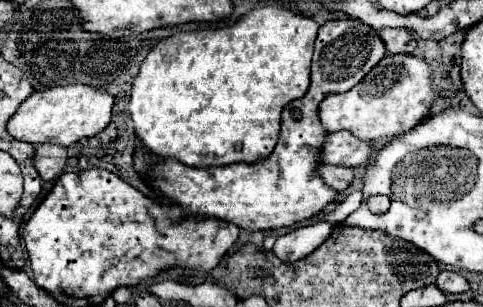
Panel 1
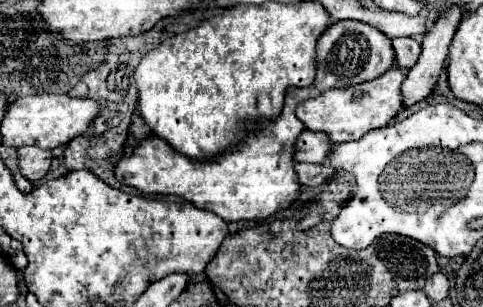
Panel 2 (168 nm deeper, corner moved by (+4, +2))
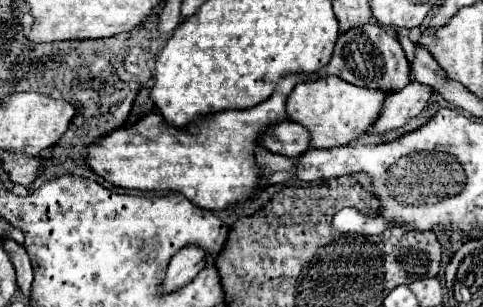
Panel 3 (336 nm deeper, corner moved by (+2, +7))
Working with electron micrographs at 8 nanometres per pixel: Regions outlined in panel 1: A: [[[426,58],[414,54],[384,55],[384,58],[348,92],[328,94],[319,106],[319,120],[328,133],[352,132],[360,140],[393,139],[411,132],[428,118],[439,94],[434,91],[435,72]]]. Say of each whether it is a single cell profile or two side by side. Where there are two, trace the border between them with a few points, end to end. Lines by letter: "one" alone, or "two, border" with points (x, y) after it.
A: one

